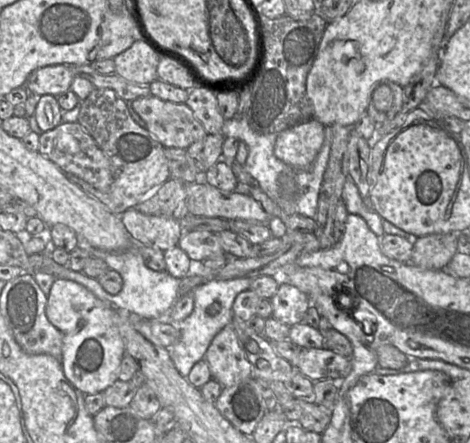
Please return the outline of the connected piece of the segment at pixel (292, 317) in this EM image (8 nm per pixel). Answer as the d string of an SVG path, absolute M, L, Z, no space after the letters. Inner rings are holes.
M282 281L270 298L272 317L288 326L302 323L312 305L310 298L295 286Z

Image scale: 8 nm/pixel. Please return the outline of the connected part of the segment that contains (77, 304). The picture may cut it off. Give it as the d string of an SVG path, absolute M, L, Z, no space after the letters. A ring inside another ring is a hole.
M62 278L55 279L47 296L47 319L64 335L63 373L84 395L102 393L118 380L121 360L126 352L118 329L117 309L120 308L100 300L84 286Z

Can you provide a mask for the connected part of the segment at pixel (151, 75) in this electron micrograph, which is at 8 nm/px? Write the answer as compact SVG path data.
M137 40L113 58L115 73L135 84L149 85L158 79L157 67L160 58L162 57L150 44Z

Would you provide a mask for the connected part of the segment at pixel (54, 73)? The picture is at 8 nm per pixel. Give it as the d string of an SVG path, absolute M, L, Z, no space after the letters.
M48 65L33 71L27 78L26 87L41 96L60 96L70 90L74 78L75 75L68 65Z

